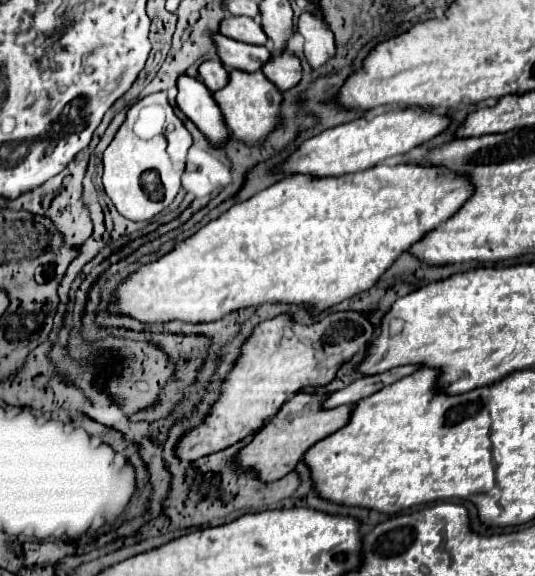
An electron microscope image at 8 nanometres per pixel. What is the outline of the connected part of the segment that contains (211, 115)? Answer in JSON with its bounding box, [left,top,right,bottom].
[177,74,231,148]

